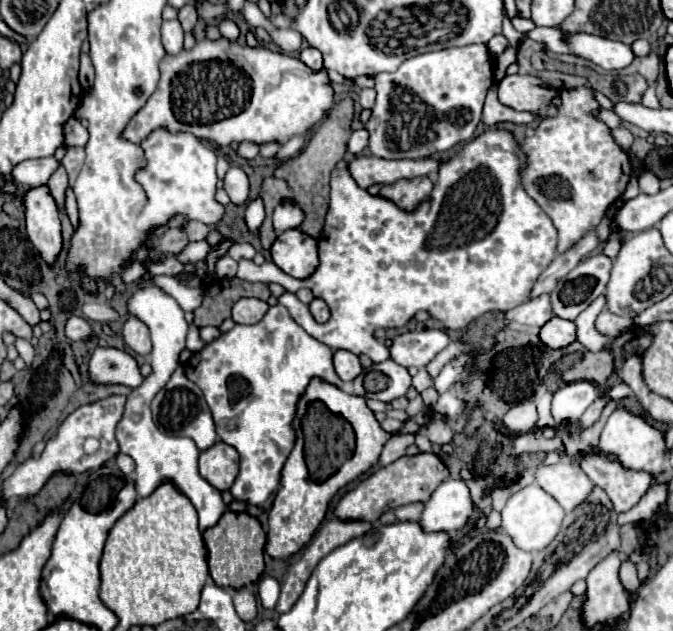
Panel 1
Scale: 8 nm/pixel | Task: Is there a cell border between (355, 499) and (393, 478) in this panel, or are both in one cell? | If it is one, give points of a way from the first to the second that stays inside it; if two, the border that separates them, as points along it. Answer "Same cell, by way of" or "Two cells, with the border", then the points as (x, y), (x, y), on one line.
Same cell, by way of (365, 488)

